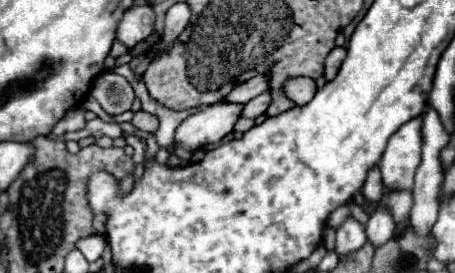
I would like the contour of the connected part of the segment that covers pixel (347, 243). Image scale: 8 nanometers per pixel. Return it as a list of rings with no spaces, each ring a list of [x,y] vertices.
[[[348,216],[340,224],[340,228],[336,230],[336,252],[338,252],[338,256],[348,256],[350,252],[358,250],[364,242],[366,242],[364,226],[358,220],[354,220],[352,216]]]

